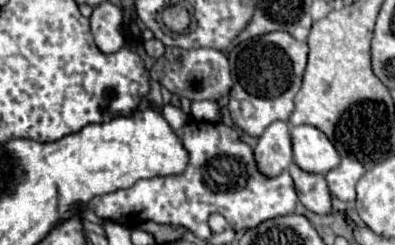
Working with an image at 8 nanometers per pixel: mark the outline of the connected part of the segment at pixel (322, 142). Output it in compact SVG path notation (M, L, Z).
M291 126L291 144L295 164L311 174L325 174L339 164L339 154L327 136L313 126Z

